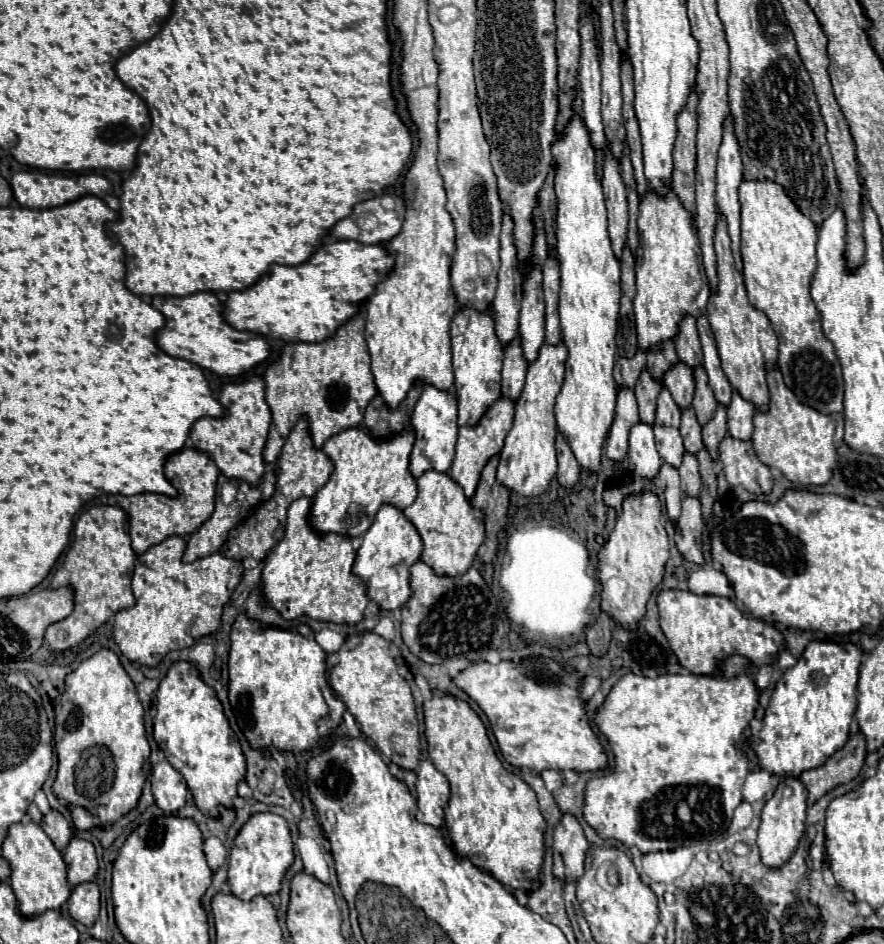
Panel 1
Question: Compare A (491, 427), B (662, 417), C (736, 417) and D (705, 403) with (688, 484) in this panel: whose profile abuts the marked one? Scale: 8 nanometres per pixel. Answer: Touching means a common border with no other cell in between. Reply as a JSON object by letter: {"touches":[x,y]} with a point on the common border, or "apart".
{"A":"apart","B":"apart","C":"apart","D":"apart"}

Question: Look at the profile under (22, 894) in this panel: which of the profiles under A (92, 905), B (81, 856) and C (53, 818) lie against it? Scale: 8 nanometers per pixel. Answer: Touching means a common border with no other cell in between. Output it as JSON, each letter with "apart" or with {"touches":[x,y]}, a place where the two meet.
{"A":{"touches":[69,895]},"B":{"touches":[67,869]},"C":{"touches":[50,838]}}

